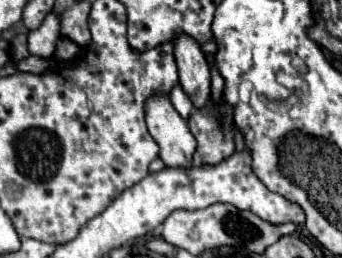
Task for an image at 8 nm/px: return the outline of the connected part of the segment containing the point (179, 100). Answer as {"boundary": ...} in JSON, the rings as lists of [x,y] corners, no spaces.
{"boundary":[[[174,85],[174,87],[172,87],[172,91],[170,91],[170,99],[172,99],[176,111],[178,111],[184,119],[188,119],[188,115],[190,115],[190,111],[192,111],[194,105],[192,105],[190,97],[184,93],[182,85]]]}

